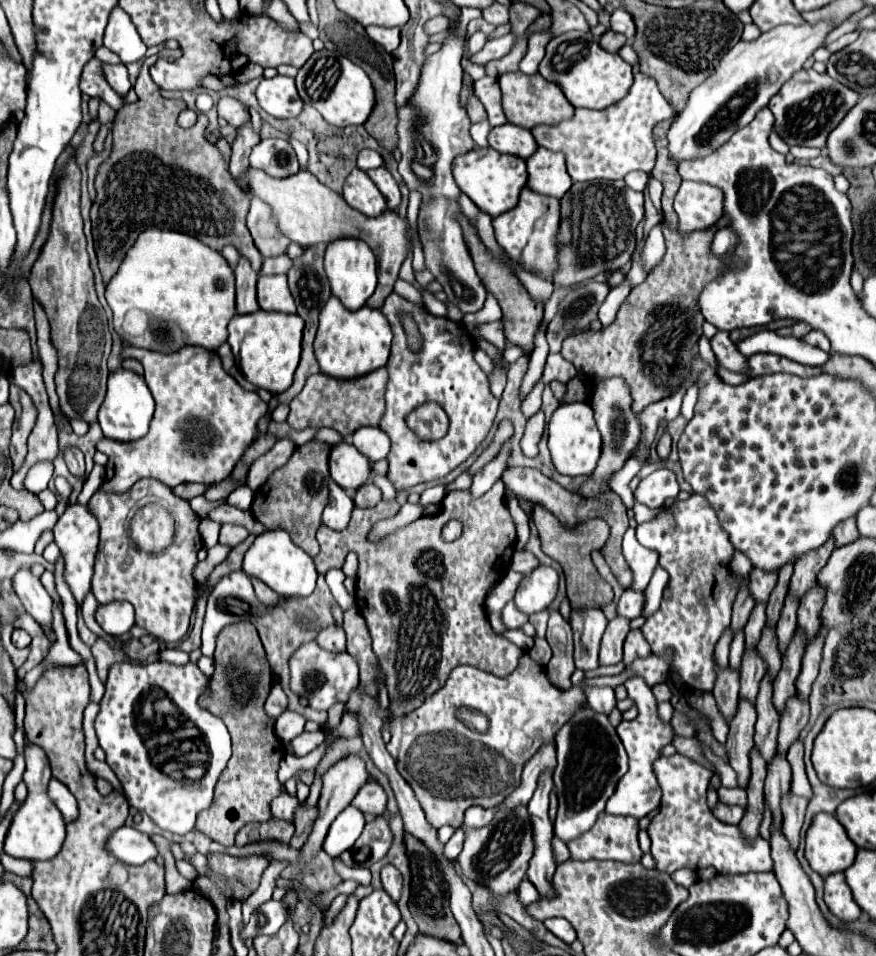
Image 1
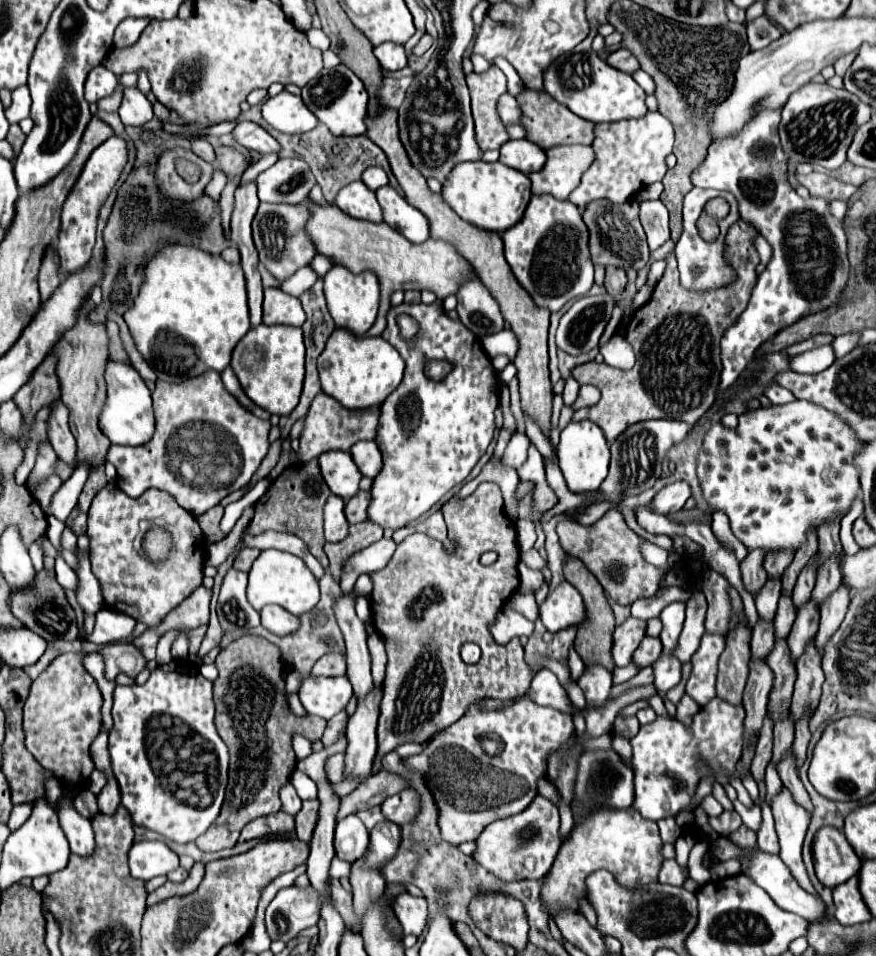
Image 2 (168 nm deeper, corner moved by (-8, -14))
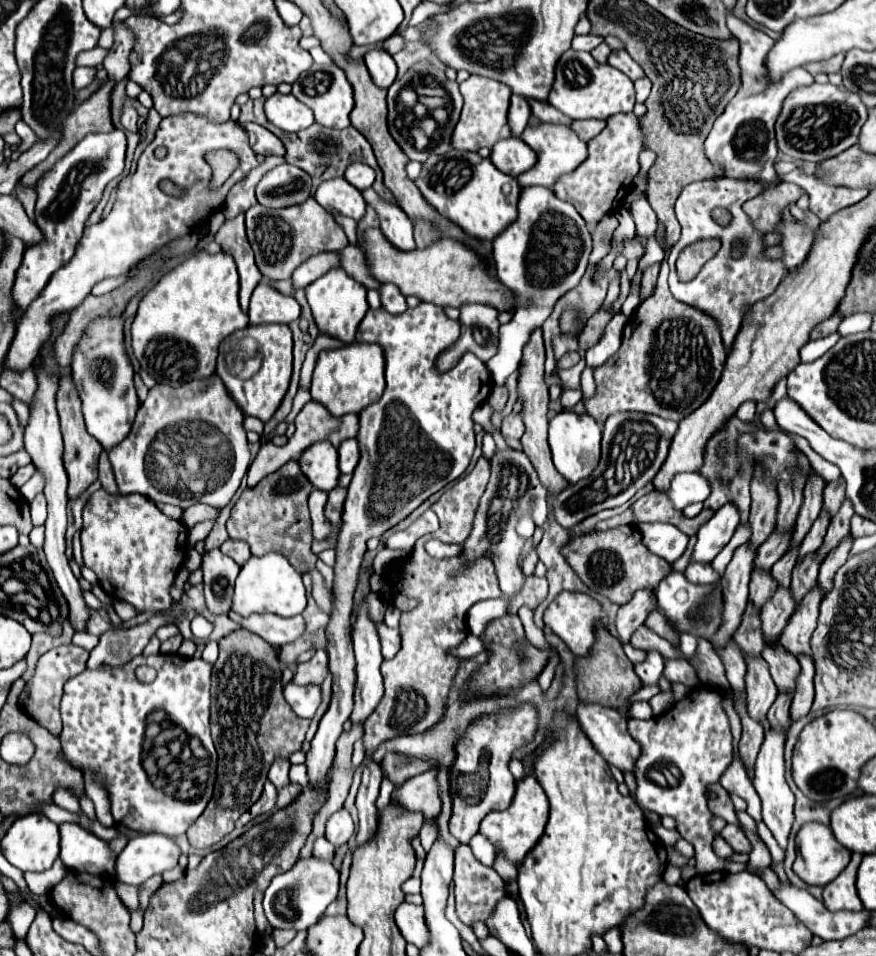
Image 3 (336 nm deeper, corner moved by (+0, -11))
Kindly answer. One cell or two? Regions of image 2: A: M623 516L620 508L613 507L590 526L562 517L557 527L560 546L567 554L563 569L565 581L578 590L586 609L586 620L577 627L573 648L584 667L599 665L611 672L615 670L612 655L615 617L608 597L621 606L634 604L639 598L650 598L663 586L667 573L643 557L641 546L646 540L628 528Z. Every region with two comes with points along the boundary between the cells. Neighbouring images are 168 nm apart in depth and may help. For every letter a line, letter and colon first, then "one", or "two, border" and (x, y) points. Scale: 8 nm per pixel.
A: two, border (567, 556), (577, 557), (580, 560), (601, 585), (607, 597)

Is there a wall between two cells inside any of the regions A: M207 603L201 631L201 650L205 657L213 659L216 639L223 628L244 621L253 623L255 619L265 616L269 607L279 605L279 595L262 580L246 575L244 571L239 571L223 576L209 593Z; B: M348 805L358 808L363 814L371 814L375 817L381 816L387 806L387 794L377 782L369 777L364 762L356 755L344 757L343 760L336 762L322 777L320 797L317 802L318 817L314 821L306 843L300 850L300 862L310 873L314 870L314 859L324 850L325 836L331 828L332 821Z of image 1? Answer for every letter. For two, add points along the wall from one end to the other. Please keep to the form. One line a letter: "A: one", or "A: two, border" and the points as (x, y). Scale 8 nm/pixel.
A: two, border (248, 575), (247, 577), (255, 595), (269, 606)
B: two, border (370, 778), (351, 799), (351, 804)

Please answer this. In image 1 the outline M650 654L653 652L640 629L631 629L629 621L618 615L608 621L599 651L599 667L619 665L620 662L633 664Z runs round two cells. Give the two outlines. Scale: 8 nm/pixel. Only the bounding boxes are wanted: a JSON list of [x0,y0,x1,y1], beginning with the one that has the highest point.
[[599,615,631,667],[623,629,653,665]]

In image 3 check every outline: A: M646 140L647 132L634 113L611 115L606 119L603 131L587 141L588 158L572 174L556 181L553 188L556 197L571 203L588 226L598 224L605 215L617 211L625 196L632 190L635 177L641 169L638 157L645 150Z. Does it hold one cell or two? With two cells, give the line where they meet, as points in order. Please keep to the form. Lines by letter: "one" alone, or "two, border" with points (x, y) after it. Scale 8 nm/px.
A: one

